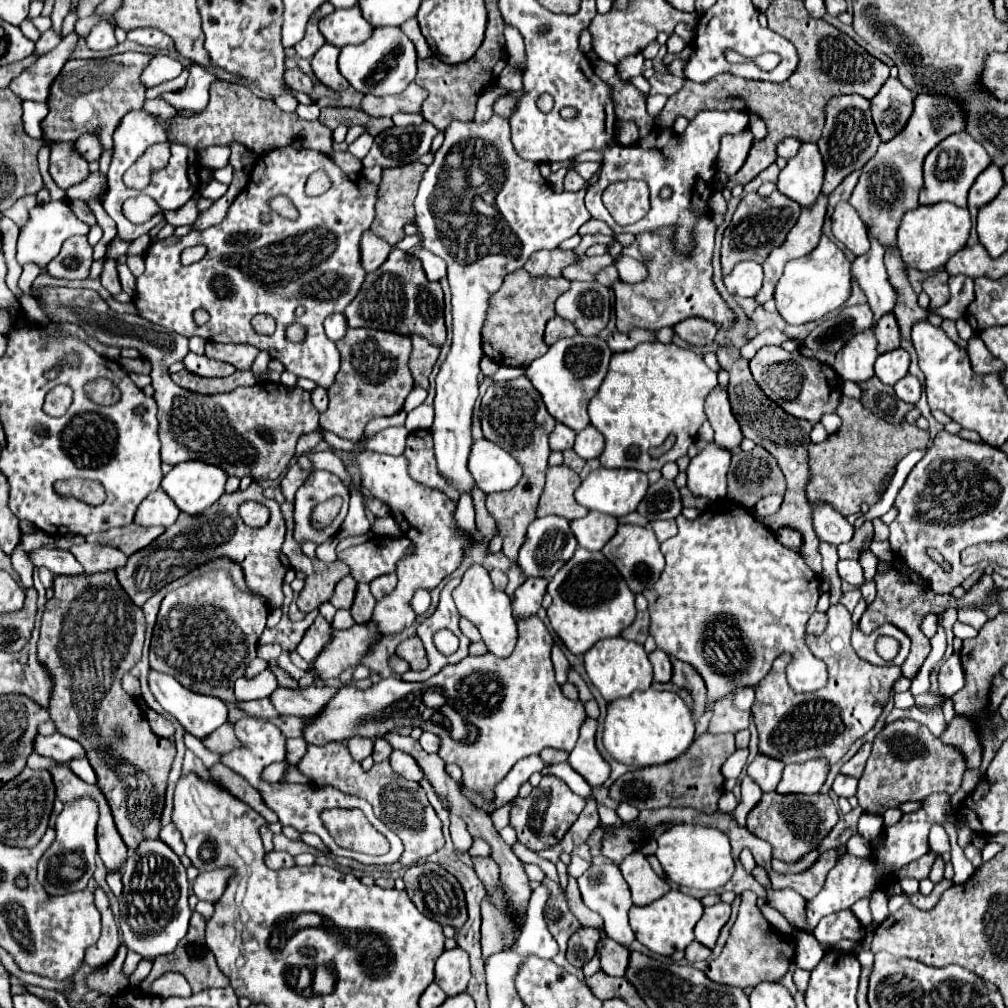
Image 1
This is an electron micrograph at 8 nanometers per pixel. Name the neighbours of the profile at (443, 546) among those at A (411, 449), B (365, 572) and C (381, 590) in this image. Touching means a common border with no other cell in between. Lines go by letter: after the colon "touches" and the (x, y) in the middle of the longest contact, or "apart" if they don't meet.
A: touches (422, 483)
B: touches (407, 553)
C: touches (392, 590)

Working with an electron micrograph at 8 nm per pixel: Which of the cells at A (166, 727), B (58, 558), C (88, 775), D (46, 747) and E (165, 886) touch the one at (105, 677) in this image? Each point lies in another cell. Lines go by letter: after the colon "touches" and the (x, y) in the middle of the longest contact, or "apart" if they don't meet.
A: touches (151, 729)
B: touches (69, 575)
C: touches (94, 770)
D: touches (76, 741)
E: touches (143, 839)

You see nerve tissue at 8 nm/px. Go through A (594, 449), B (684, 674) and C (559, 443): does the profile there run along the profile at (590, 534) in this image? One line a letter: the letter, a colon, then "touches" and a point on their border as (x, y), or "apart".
A: apart
B: apart
C: apart

